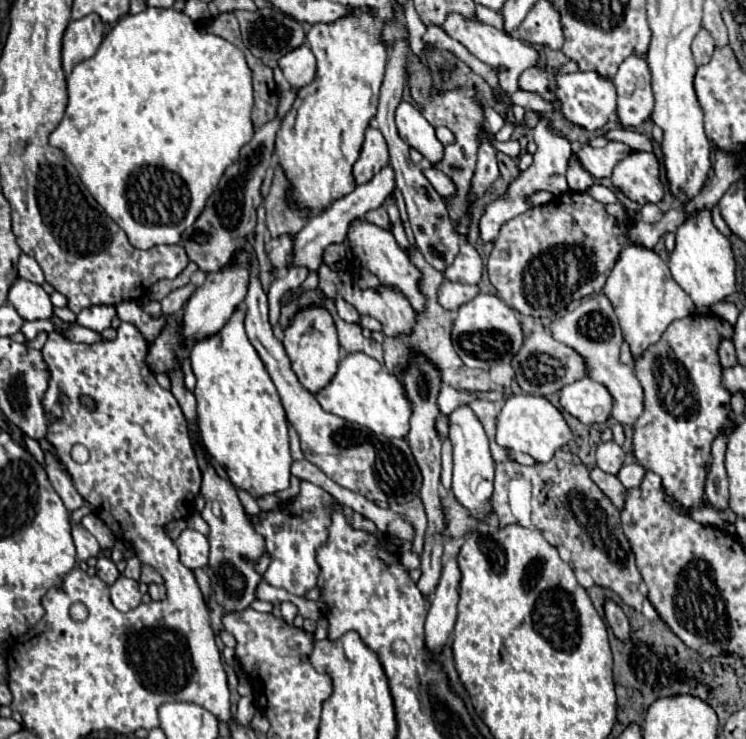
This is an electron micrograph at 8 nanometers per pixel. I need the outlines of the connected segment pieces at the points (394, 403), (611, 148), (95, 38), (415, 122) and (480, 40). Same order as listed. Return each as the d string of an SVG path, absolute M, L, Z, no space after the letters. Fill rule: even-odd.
M365 353L347 355L331 379L331 383L317 393L317 401L327 413L333 413L345 421L359 423L373 433L385 437L407 437L407 429L411 429L411 401L405 393L405 385L399 375L389 373L379 361L367 357Z
M611 141L603 149L595 149L591 145L581 145L579 149L573 151L573 159L595 179L607 179L611 177L613 167L625 159L631 153L631 149L625 143Z
M91 13L79 21L71 21L63 35L63 71L71 73L71 69L95 55L95 49L99 49L99 41L103 41L103 23L99 15Z
M401 101L395 111L395 121L401 139L409 147L417 149L429 163L435 163L439 161L439 157L443 157L443 143L437 139L433 125L425 121L417 107L407 101Z
M449 13L445 17L441 29L451 39L463 43L477 59L481 59L489 67L495 67L495 69L497 67L505 67L505 71L503 73L497 73L497 75L499 75L499 83L501 83L501 87L503 87L503 91L507 95L513 95L517 91L517 79L519 79L519 75L525 69L529 69L533 65L539 65L539 55L537 55L537 51L531 45L523 43L517 37L509 37L509 35L505 35L503 31L499 31L499 29L495 29L491 25L483 25L477 17L463 17L459 13Z

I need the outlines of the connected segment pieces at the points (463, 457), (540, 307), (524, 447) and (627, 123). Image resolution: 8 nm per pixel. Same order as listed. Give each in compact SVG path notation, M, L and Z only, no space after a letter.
M463 405L449 415L449 439L453 443L453 495L477 521L487 521L493 513L493 459L489 453L487 435L475 413Z
M567 191L559 197L553 197L547 205L527 209L527 213L507 221L501 227L501 233L493 243L493 251L487 259L487 273L491 285L497 289L497 295L505 303L523 315L549 319L567 307L573 299L599 293L607 283L607 277L615 267L623 245L623 229L617 225L617 219L607 213L603 203L595 201L587 193Z
M513 395L505 401L501 413L497 415L497 443L509 451L529 453L537 463L547 463L557 449L571 441L571 437L571 429L565 423L561 411L545 397Z
M627 57L613 79L617 89L617 113L623 127L639 127L651 119L655 97L645 59Z

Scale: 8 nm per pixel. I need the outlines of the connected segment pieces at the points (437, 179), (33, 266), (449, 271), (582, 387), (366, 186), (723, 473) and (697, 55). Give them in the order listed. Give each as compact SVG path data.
M425 165L425 167L423 167L423 175L427 177L427 181L431 181L431 185L435 185L435 191L437 191L443 199L455 197L457 187L455 187L455 183L451 181L451 177L447 177L445 173L439 173L439 169L435 169L433 165Z
M21 255L19 257L19 265L17 265L17 271L19 271L19 277L27 279L27 281L35 281L37 285L43 285L45 283L45 277L43 277L43 271L41 267L37 265L37 261L29 255Z
M461 241L461 251L455 257L455 261L447 265L447 269L443 271L443 277L447 281L477 285L481 279L481 269L483 269L483 261L475 251L475 247L469 245L467 241Z
M583 377L561 389L559 403L581 423L605 423L611 415L613 399L605 385Z
M391 165L383 167L371 181L359 185L353 193L337 199L327 211L323 211L321 215L311 215L309 221L305 223L305 227L295 235L295 253L291 253L291 265L289 267L305 267L311 273L319 271L321 263L323 263L323 251L331 245L331 243L343 243L347 239L347 229L351 225L351 221L363 217L367 211L377 209L383 205L385 197L389 193L393 193L395 189L395 171L391 169Z
M719 435L713 443L713 463L711 463L711 473L707 477L707 499L713 503L717 511L725 511L729 507L729 491L727 491L727 469L723 465L727 449L727 435Z
M701 29L701 33L693 39L693 59L695 59L695 65L707 65L711 61L711 53L715 51L715 43L713 43L713 37Z

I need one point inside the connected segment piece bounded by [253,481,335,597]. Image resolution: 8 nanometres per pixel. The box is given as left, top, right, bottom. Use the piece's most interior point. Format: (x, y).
(292, 534)

